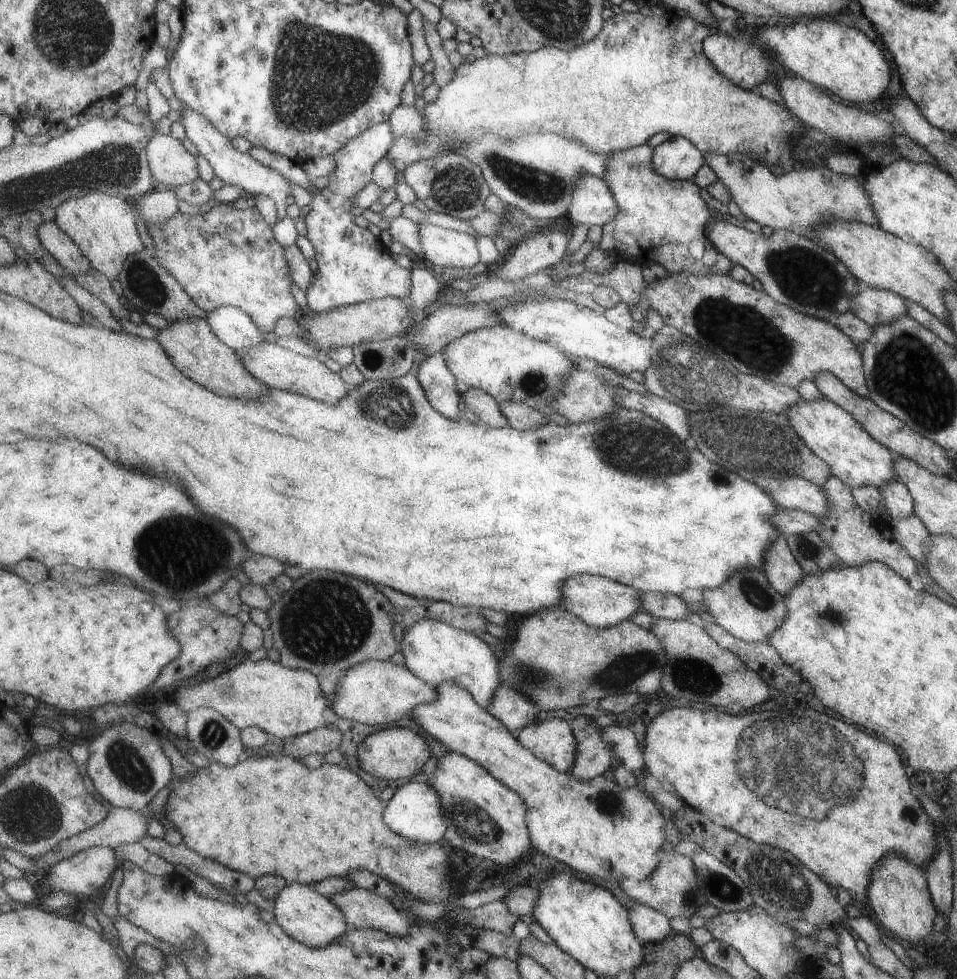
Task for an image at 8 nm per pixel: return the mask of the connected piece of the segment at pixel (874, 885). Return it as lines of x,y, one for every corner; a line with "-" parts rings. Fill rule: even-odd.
889,853
876,868
872,870
871,885
867,890
867,902
871,906
879,924
895,934
897,938
907,942
908,946
923,940
924,936
932,933
932,922
936,910
933,908
928,882
923,878
924,869
915,866
905,857

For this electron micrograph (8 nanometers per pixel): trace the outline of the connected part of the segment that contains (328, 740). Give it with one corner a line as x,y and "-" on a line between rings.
332,724
317,728
303,736
297,737
288,749
282,748
282,753
301,760
311,754
327,754
331,750
338,749
343,742
343,734
339,728

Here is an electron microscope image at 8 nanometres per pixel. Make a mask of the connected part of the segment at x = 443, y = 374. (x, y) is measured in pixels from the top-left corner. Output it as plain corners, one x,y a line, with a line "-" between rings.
443,352
429,356
421,364
419,379
433,408
451,420
459,420
461,412
460,385
449,368

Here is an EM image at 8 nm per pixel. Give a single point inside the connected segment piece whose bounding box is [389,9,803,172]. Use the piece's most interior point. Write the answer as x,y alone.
641,75

